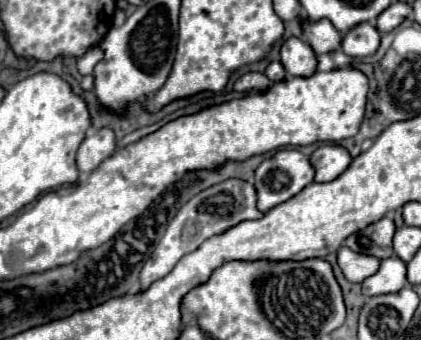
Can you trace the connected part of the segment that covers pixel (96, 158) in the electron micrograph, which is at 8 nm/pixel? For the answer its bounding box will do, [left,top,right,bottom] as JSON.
[77,129,117,173]

